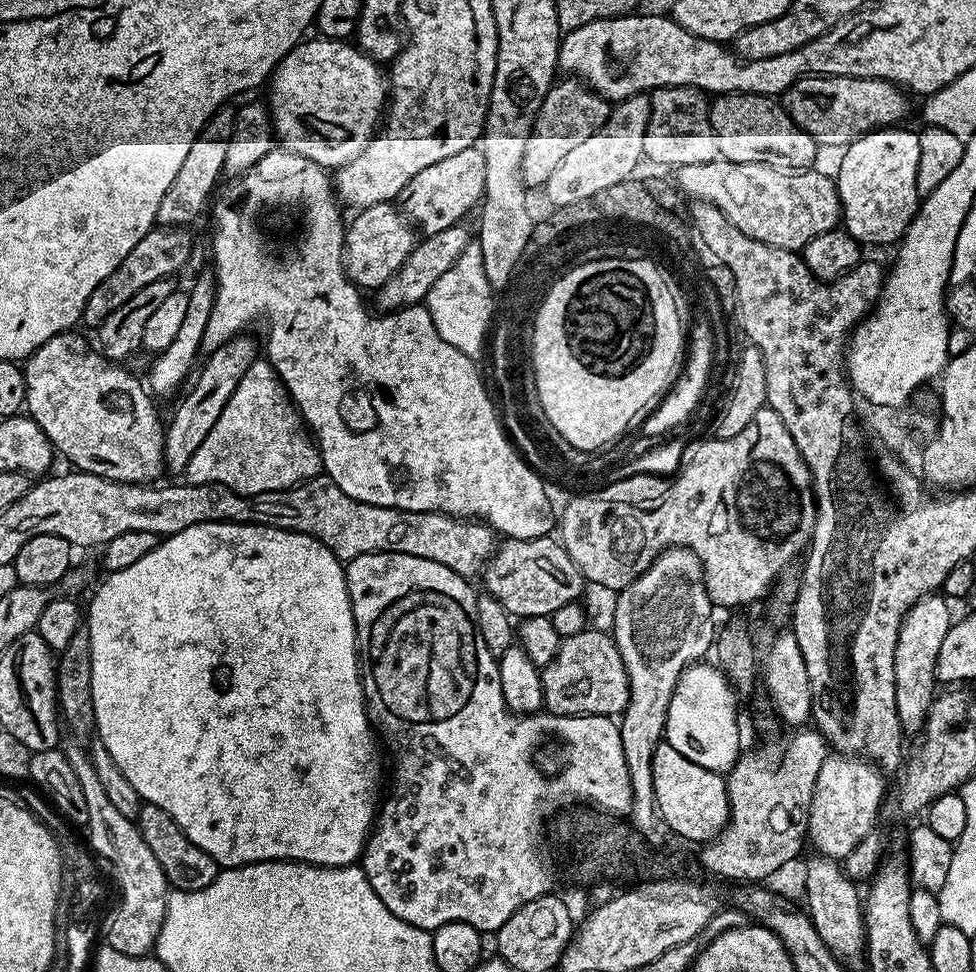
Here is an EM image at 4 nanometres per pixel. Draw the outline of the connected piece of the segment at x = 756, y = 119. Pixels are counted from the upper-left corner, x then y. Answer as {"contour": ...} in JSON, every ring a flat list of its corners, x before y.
{"contour":[[720,94,711,101,710,115,723,159,730,162,762,162,785,170,807,170,816,164,816,139,803,132,775,99]]}

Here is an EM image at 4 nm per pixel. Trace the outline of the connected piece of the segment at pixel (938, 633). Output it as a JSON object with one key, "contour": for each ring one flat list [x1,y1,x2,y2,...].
{"contour":[[933,594,925,596,918,601,912,609,904,616,904,621,898,634,898,646,894,650,894,678,896,679,896,709,900,719,900,727,905,733,919,733,923,729,924,723,928,721,928,712,932,708,934,693,938,688,936,678,936,663,938,662,938,652,941,649,942,640,947,631,954,623,954,615,950,609,949,601,943,595]]}

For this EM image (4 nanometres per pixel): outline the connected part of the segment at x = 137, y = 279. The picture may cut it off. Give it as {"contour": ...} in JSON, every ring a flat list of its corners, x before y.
{"contour":[[156,226,146,233,142,242,138,242,138,246,134,246,134,250,130,250,130,254,122,258,122,262,118,262,118,270,114,270,114,274,108,275,102,282,98,282,98,286,94,286,94,294,86,298,82,317,83,327,99,329,100,324,106,322,106,318,110,318,110,314,114,314,118,306,130,302,130,298,134,298,134,294,138,294,142,286,150,286,150,282,167,280,175,277,175,272,182,271,192,256,192,236,188,231,189,229,184,226]]}

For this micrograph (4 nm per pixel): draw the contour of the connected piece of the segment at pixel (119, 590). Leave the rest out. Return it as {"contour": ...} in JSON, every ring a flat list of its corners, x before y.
{"contour":[[206,522,206,523,205,523,205,524,199,524,199,525,198,525,198,526,190,526,190,527,189,527,189,528,188,528,188,529,187,529,187,530,182,530,182,531,181,531,181,532,179,532,179,533,178,533,178,534,174,534,174,535,173,535,173,536,170,536,170,537,167,537,167,538,164,538,164,539,161,539,161,540,160,540,160,541,159,541,159,543,157,543,157,545,156,545,156,548,155,548,155,549,154,549,154,550,150,550,150,554,146,554,146,558,138,558,138,562,134,562,134,566,126,566,126,570,118,570,118,571,117,571,117,572,110,572,110,573,107,573,107,575,105,575,105,576,104,576,104,577,103,577,103,578,104,578,104,579,105,579,105,580,104,580,104,581,102,581,102,582,101,582,101,584,100,584,100,589,98,589,98,590,97,590,97,592,96,592,96,597,94,597,94,598,93,598,93,600,92,600,92,601,90,601,90,602,89,602,89,604,88,604,88,608,87,608,87,604,86,604,86,625,87,625,87,628,88,628,88,630,89,630,89,636,90,636,90,650,91,650,91,651,92,651,92,654,93,654,93,704,94,704,94,718,95,718,95,719,96,719,96,726,95,726,95,735,96,735,96,736,97,736,97,737,98,737,98,739,99,739,99,740,101,740,101,742,102,742,102,743,104,743,104,745,105,745,105,746,106,746,106,750,110,750,110,758,114,758,114,762,118,762,118,770,122,770,122,774,126,774,126,782,130,782,130,786,134,786,134,790,138,790,138,794,139,794,139,795,140,795,140,798,141,798,141,801,143,801,143,803,145,803,145,804,153,804,153,805,154,805,154,806,158,806,158,807,159,807,159,808,161,808,161,809,162,809,162,810,166,810,166,814,170,814,170,815,171,815,171,816,172,816,172,817,173,817,173,818,174,818,174,822,175,822,175,823,176,823,176,824,177,824,177,825,178,825,178,826,179,826,179,827,180,827,180,828,181,828,181,830,182,830,182,831,183,831,183,832,184,832,184,833,185,833,185,834,186,834,186,838,190,838,190,842,194,842,194,846,198,846,198,847,199,847,199,848,201,848,201,849,202,849,202,850,206,850,206,854,210,854,210,858,214,858,214,862,215,862,215,863,216,863,216,864,218,864,218,865,220,865,220,867,221,867,221,869,226,869,226,868,240,868,240,867,241,867,241,866,243,866,243,864,257,864,257,863,258,863,258,862,262,862,262,861,263,861,263,860,294,860,294,861,296,861,296,863,297,863,297,864,319,864,319,865,320,865,320,867,322,867,322,868,346,868,346,867,349,867,349,866,352,866,352,865,355,865,355,864,356,864,356,863,357,863,357,861,359,861,359,860,360,860,360,859,361,859,361,857,363,857,363,854,364,854,364,843,365,843,365,842,366,842,366,841,368,841,368,834,369,834,369,832,371,832,371,831,372,831,372,826,373,826,373,823,374,823,374,821,375,821,375,819,376,819,376,814,377,814,377,811,378,811,378,796,377,796,377,800,376,800,376,744,377,744,377,745,378,745,378,740,377,740,377,737,376,737,376,736,375,736,375,735,374,735,374,729,373,729,373,727,372,727,372,725,371,725,371,723,370,723,370,721,369,721,369,719,368,719,368,707,367,707,367,706,366,706,366,702,365,702,365,701,364,701,364,685,363,685,363,683,362,683,362,681,361,681,361,679,360,679,360,661,359,661,359,659,358,659,358,653,357,653,357,650,356,650,356,627,355,627,355,626,354,626,354,614,353,614,353,613,352,613,352,607,351,607,351,606,350,606,350,594,349,594,349,593,348,593,348,587,347,587,347,586,346,586,346,578,345,578,345,577,344,577,344,569,345,569,345,565,344,565,344,564,343,564,343,563,342,563,342,561,341,561,341,560,339,560,339,559,338,559,338,558,337,558,337,556,336,556,336,555,334,555,334,554,333,554,333,552,332,552,332,551,330,551,330,549,329,549,329,548,328,548,328,547,327,547,327,546,325,546,325,544,323,544,323,543,322,543,322,542,318,542,318,541,317,541,317,540,316,540,316,539,314,539,314,537,312,537,312,536,307,536,307,535,306,535,306,534,302,534,302,533,301,533,301,532,291,532,291,531,290,531,290,530,286,530,286,529,285,529,285,528,275,528,275,527,274,527,274,526,266,526,266,525,265,525,265,524,227,524,227,523,226,523,226,522]]}

